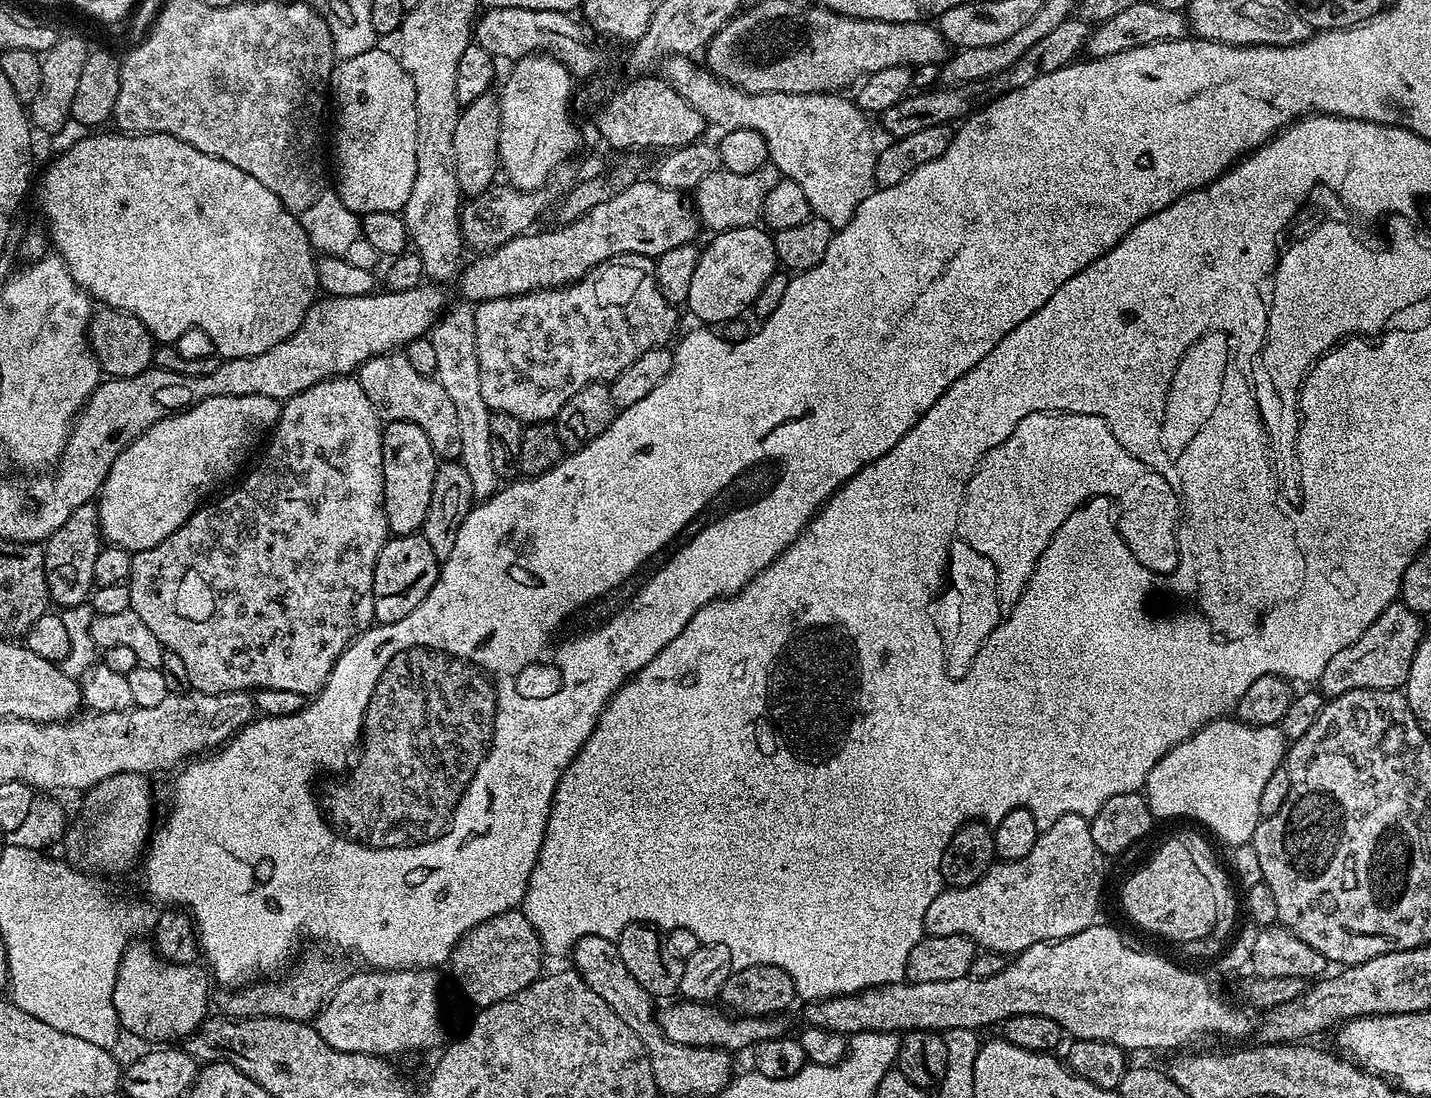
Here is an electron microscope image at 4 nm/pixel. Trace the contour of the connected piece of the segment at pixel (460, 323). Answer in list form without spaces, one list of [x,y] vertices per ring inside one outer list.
[[[459,302],[447,309],[436,321],[430,333],[434,346],[435,379],[446,390],[454,411],[458,413],[458,431],[462,450],[458,463],[470,474],[472,495],[477,501],[489,500],[502,487],[502,478],[494,470],[490,459],[490,418],[492,412],[482,398],[482,378],[478,374],[478,338],[474,334],[474,308],[471,303]]]

